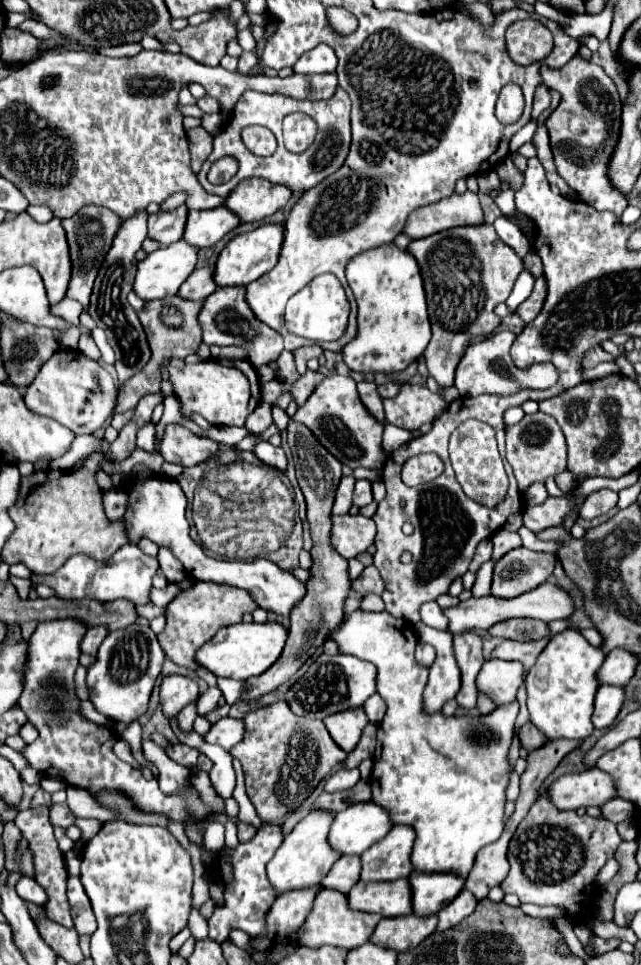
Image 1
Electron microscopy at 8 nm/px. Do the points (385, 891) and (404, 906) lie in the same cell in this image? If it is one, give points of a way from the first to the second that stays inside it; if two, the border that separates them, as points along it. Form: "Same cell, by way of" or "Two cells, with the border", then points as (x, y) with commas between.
Same cell, by way of (389, 899)

